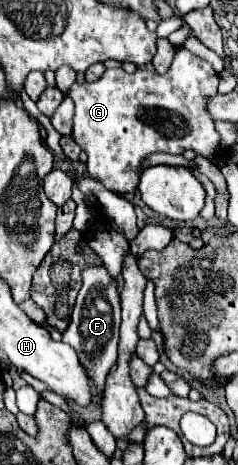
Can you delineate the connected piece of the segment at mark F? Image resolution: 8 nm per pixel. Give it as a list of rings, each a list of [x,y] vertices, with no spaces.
[[[90,264],[88,268],[82,270],[82,288],[78,290],[78,298],[74,304],[74,312],[70,318],[70,324],[66,328],[66,332],[62,334],[62,340],[66,344],[70,344],[76,352],[78,358],[82,358],[82,364],[86,366],[90,380],[94,382],[94,386],[102,392],[102,384],[106,380],[106,374],[110,372],[110,368],[116,362],[116,350],[118,350],[118,326],[120,326],[120,294],[118,294],[118,282],[108,274],[108,270],[104,268],[104,264]]]

